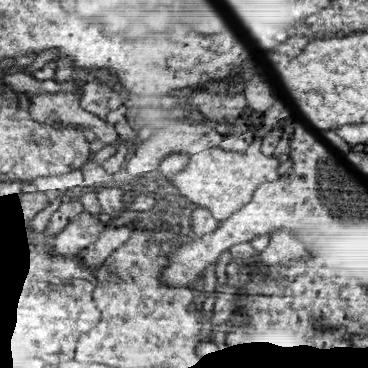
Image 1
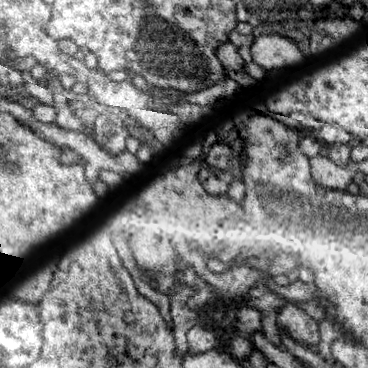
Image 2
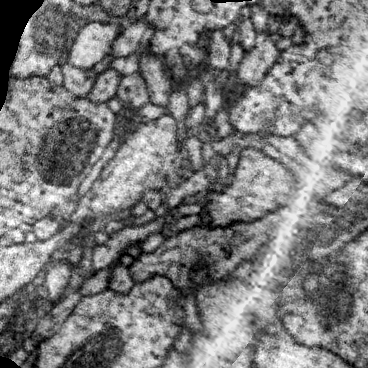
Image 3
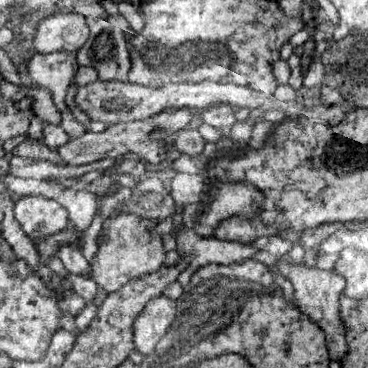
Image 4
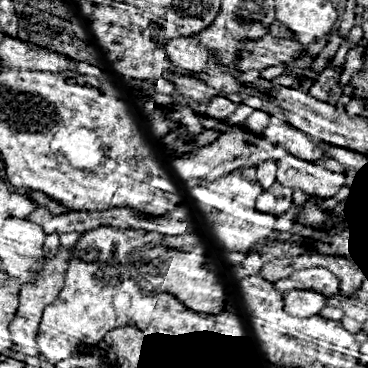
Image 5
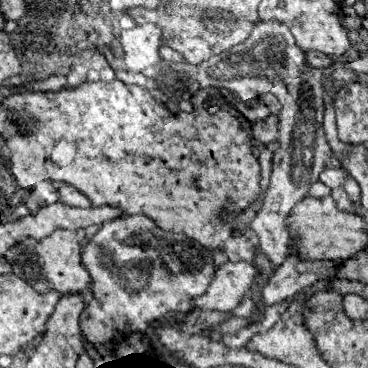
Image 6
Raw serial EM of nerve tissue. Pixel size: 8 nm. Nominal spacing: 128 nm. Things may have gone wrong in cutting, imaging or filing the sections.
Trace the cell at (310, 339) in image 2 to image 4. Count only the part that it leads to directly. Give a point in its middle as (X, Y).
(61, 342)

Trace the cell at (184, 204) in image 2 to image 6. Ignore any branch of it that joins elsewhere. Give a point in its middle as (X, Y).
(321, 231)

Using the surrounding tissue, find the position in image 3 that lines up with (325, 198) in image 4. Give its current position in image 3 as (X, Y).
(159, 337)

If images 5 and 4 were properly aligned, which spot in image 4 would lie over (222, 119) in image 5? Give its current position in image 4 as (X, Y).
(136, 177)

